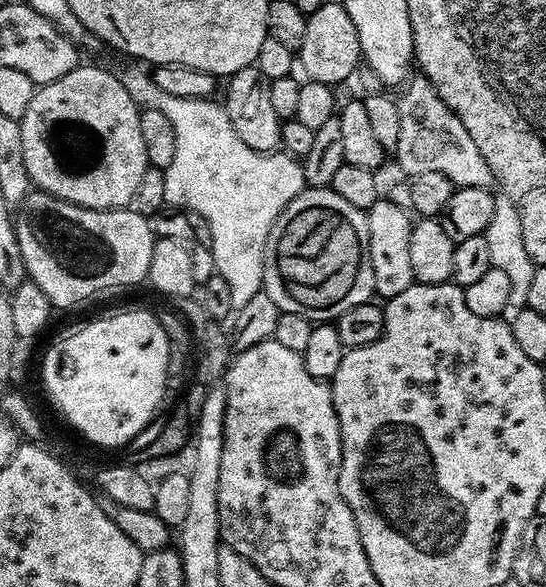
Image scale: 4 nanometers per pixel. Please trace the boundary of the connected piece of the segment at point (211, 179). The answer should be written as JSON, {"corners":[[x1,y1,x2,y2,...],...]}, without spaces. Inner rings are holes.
{"corners":[[129,66,116,67,115,73,137,107,163,112,163,116,171,120,175,127,175,160,171,160,171,168,164,170,167,180,165,201,173,208,199,212,199,216,207,220,207,228,211,228,215,271,223,276,223,280,227,280,231,288,231,304,235,308,247,304,247,300,251,300,251,296,263,288,265,245,279,212,283,212,283,208,287,208,287,204,291,204,291,200,295,200,295,196,306,189,304,165,292,154,259,152,247,148,247,144,239,140,239,132,235,132,220,101,213,98,171,96,171,92,163,92,163,88,159,88,159,84,155,84,148,73,132,70]]}

